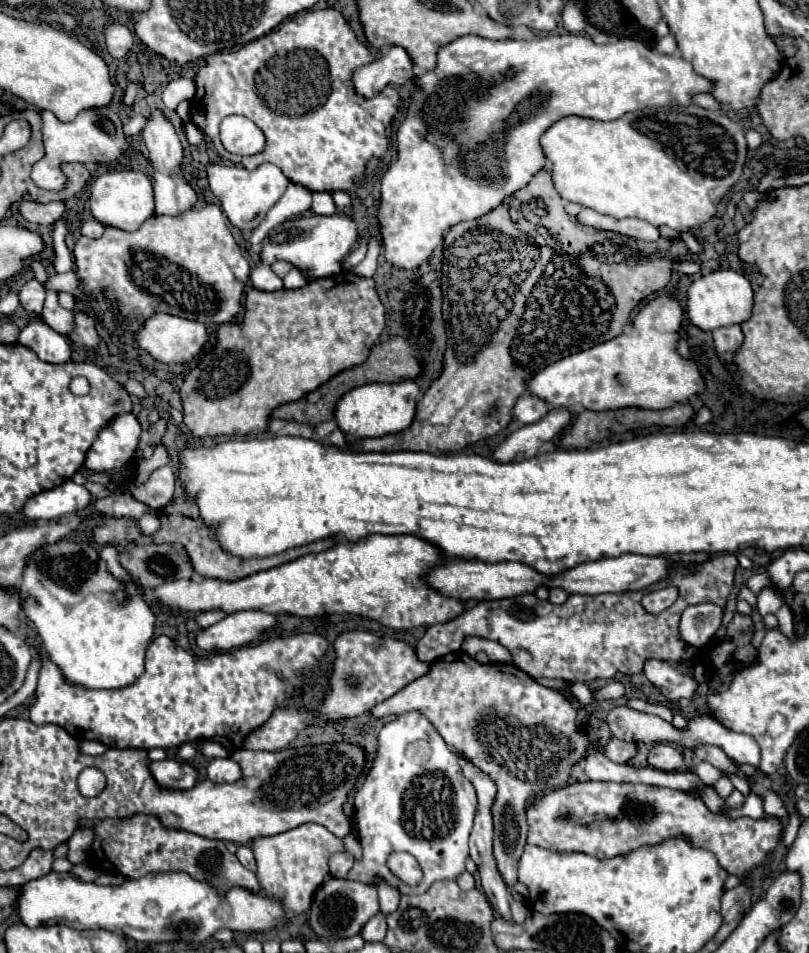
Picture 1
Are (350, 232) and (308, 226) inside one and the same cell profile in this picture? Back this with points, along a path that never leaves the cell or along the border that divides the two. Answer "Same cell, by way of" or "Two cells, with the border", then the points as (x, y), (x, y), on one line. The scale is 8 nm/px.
Same cell, by way of (321, 219)

